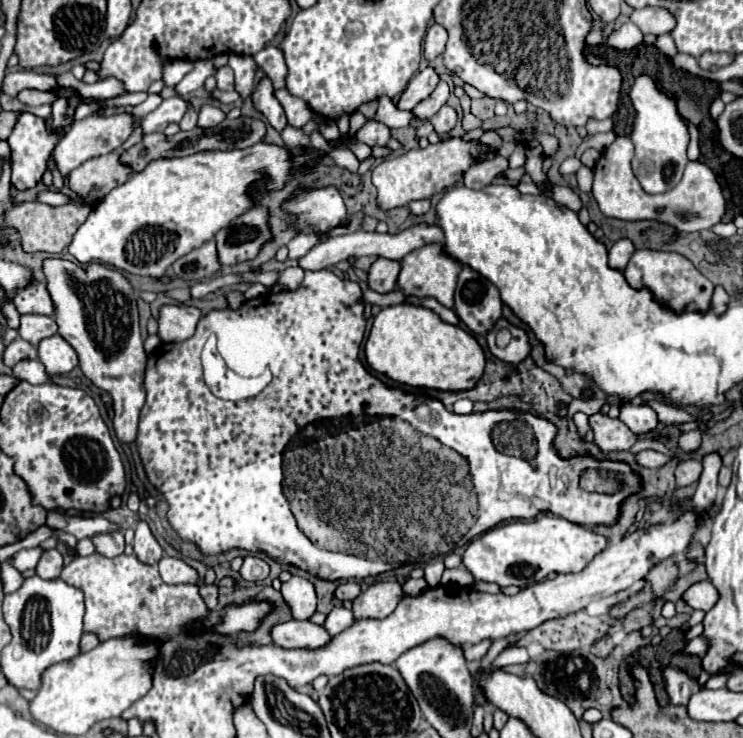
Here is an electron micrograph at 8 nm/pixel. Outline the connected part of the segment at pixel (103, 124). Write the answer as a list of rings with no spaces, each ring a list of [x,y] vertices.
[[[126,113],[116,115],[116,117],[86,117],[82,121],[76,121],[76,125],[72,125],[72,129],[62,137],[62,141],[50,153],[56,169],[66,177],[72,169],[82,165],[84,161],[118,149],[132,135],[132,121],[134,117]]]

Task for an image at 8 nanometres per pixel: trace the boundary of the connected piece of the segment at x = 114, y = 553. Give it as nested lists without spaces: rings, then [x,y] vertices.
[[[110,531],[110,533],[96,533],[90,537],[96,551],[104,557],[118,557],[124,553],[124,535],[122,531]]]

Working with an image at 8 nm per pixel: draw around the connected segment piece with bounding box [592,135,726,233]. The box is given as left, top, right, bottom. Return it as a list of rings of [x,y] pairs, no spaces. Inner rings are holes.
[[[620,135],[616,137],[612,145],[608,145],[602,151],[602,157],[594,165],[592,193],[594,193],[594,199],[598,201],[600,211],[606,217],[622,219],[622,221],[644,221],[644,219],[660,221],[674,227],[680,233],[706,231],[722,221],[726,213],[726,199],[722,195],[720,183],[716,181],[716,175],[712,173],[708,165],[698,161],[688,163],[682,181],[674,189],[670,189],[668,193],[650,195],[640,187],[638,179],[632,173],[632,167],[630,167],[632,157],[634,157],[634,145],[630,137]]]

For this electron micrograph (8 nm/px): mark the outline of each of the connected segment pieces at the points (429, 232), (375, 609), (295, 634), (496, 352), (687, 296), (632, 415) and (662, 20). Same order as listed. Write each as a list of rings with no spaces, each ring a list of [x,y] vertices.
[[[416,225],[410,227],[398,235],[380,235],[380,233],[368,233],[368,231],[356,231],[356,233],[346,233],[346,235],[338,235],[332,237],[332,241],[324,241],[314,245],[304,257],[298,259],[298,267],[302,267],[304,271],[322,271],[328,269],[332,265],[336,265],[338,261],[346,261],[346,259],[358,259],[362,255],[376,255],[376,257],[384,257],[390,261],[402,261],[404,255],[408,255],[412,249],[418,249],[422,245],[428,243],[440,243],[444,241],[444,233],[440,233],[440,229],[436,229],[436,225]]]
[[[396,581],[374,583],[352,601],[354,619],[384,619],[388,613],[392,613],[392,609],[396,609],[400,597],[404,597],[404,593]]]
[[[284,621],[270,629],[270,637],[274,645],[284,649],[318,649],[328,641],[328,633],[324,633],[322,625],[314,625],[310,621]]]
[[[504,317],[498,319],[486,333],[486,341],[490,353],[508,363],[520,363],[530,355],[530,341],[526,331],[514,327]]]
[[[650,249],[634,251],[628,267],[624,269],[624,277],[632,289],[648,289],[656,303],[672,309],[674,313],[682,311],[708,313],[710,309],[714,285],[686,257],[678,253],[650,251]]]
[[[622,407],[622,421],[634,433],[650,433],[660,423],[652,407]]]
[[[652,7],[634,9],[630,21],[638,25],[642,33],[652,33],[652,35],[670,33],[672,25],[676,25],[676,21],[672,21],[672,13],[668,13],[666,9],[652,9]]]

